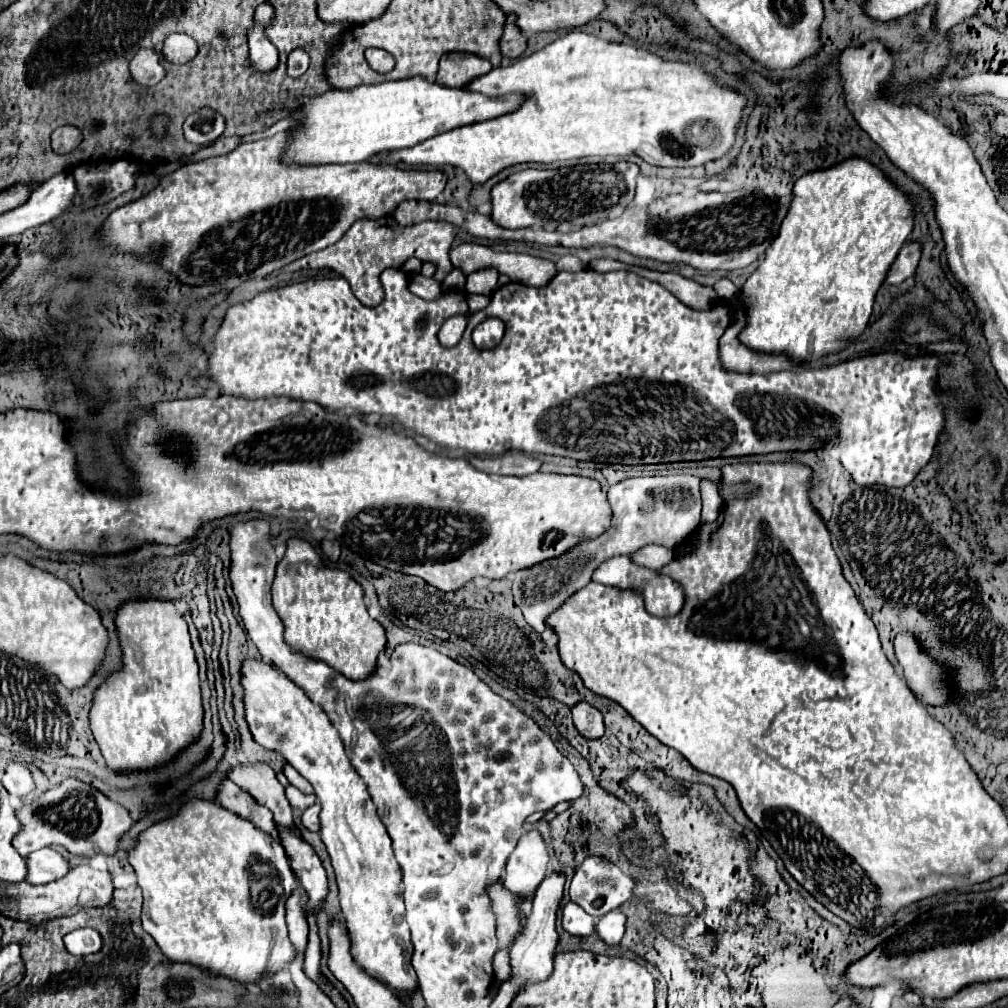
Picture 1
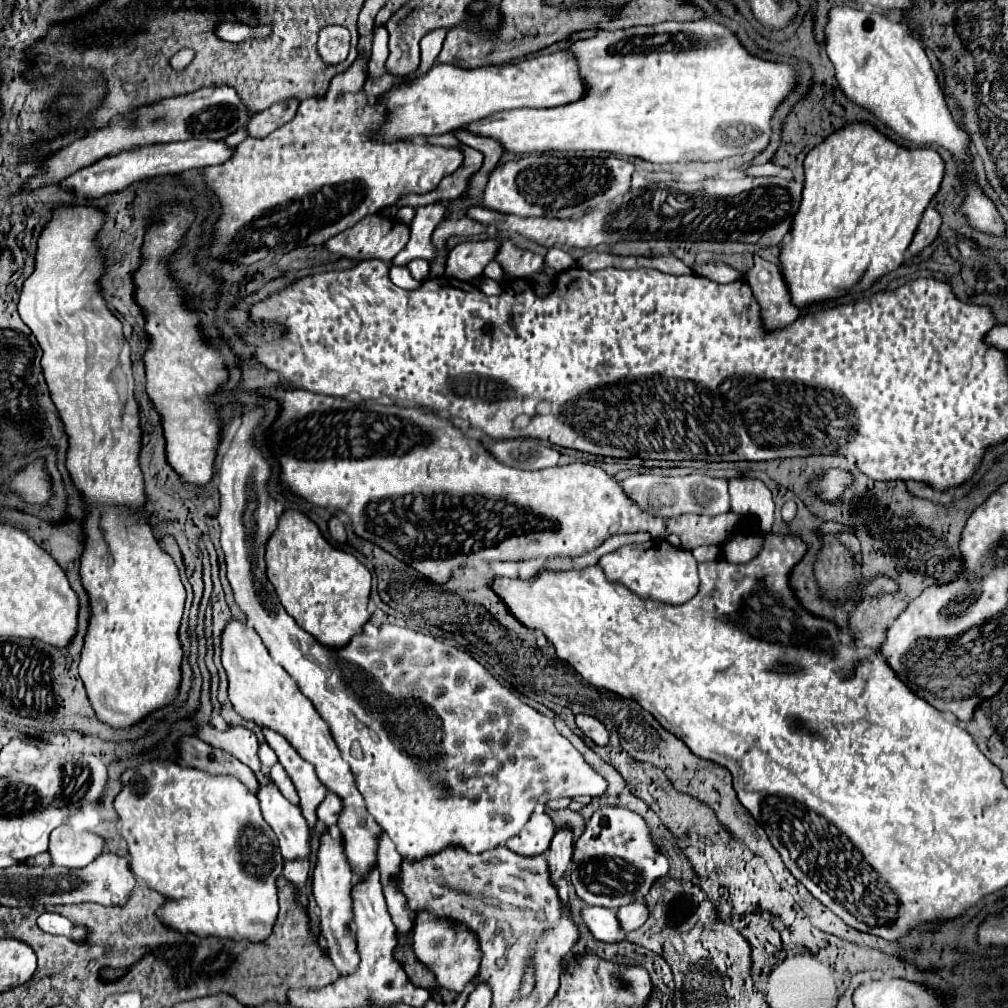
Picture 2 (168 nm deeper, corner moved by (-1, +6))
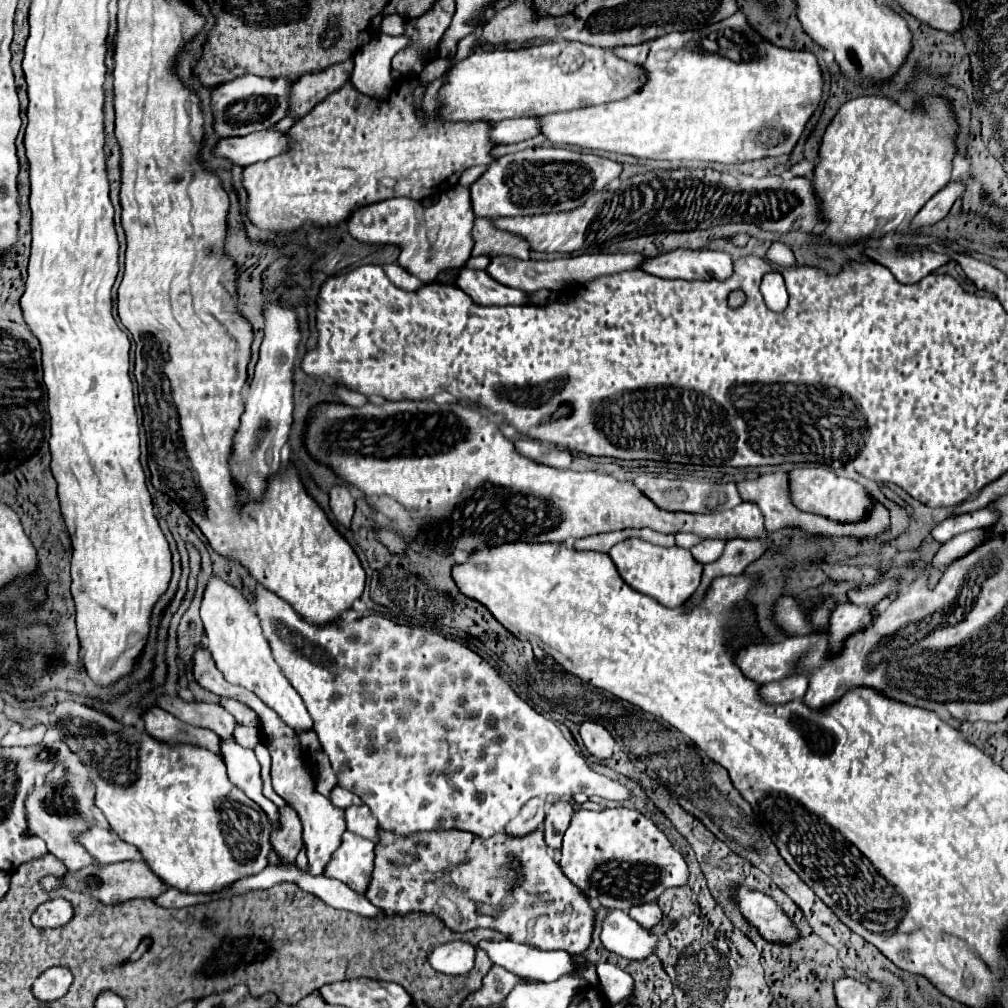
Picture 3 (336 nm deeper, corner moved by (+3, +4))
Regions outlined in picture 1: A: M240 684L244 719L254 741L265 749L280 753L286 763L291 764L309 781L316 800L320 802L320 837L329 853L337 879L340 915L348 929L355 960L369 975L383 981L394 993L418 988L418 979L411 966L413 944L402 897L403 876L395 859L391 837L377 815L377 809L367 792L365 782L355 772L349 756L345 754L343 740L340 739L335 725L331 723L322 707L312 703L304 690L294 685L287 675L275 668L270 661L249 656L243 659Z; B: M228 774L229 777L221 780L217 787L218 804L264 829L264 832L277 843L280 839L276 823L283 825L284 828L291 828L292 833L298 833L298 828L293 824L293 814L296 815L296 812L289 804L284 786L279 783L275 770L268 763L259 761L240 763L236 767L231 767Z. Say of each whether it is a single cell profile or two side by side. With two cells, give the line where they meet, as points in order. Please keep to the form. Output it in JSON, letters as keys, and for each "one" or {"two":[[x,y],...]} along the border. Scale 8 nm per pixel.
{"A":"one","B":{"two":[[228,778],[263,804],[272,813],[273,819],[276,822]]}}

